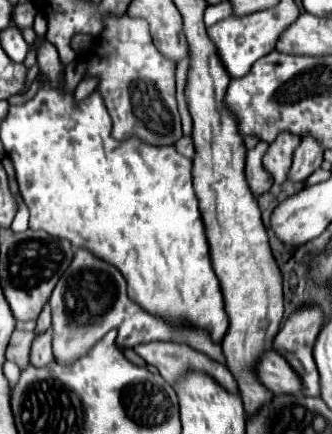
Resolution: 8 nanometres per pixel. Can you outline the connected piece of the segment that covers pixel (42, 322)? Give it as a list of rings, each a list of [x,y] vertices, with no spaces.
[[[45,304],[43,310],[41,310],[41,314],[39,314],[39,318],[37,318],[37,328],[35,328],[35,332],[39,334],[39,332],[47,330],[49,326],[51,326],[51,308],[49,308],[49,304]]]

